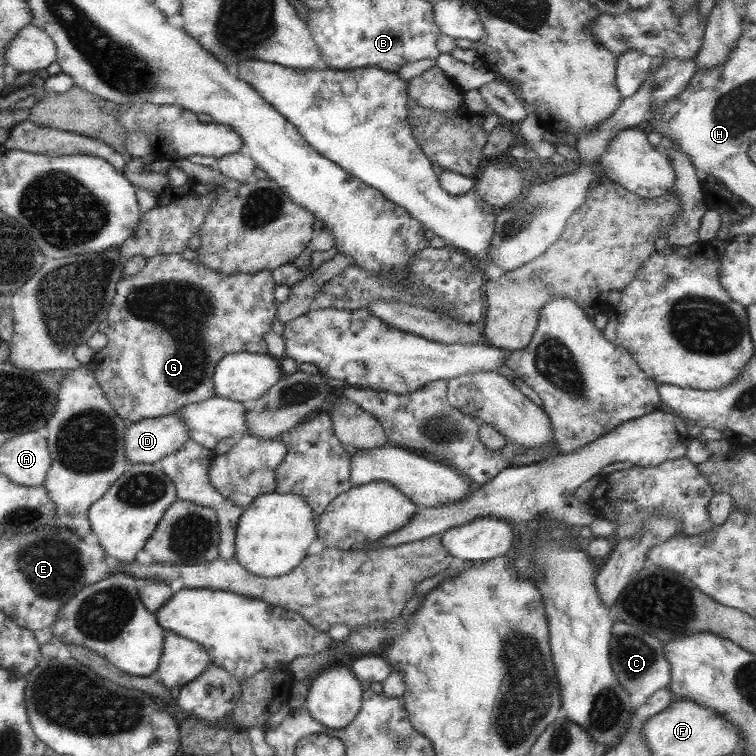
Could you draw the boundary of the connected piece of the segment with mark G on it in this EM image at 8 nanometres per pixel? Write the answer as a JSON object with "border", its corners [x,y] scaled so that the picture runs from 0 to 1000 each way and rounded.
{"border":[[[239,336],[206,337],[194,343],[193,349],[185,356],[183,362],[177,362],[172,368],[161,368],[155,373],[152,390],[146,401],[146,407],[143,407],[140,421],[144,431],[138,442],[143,447],[143,454],[120,476],[122,491],[127,496],[127,504],[138,515],[138,520],[143,525],[143,533],[153,541],[156,550],[172,561],[188,554],[209,553],[221,548],[233,546],[235,542],[241,542],[246,534],[259,534],[283,525],[284,519],[280,496],[283,496],[283,488],[294,472],[302,467],[311,466],[353,466],[354,455],[349,452],[349,443],[358,439],[360,425],[365,419],[369,405],[365,402],[365,394],[362,394],[364,381],[365,373],[361,369],[360,358],[298,364],[265,351],[259,344],[247,344]]]}

